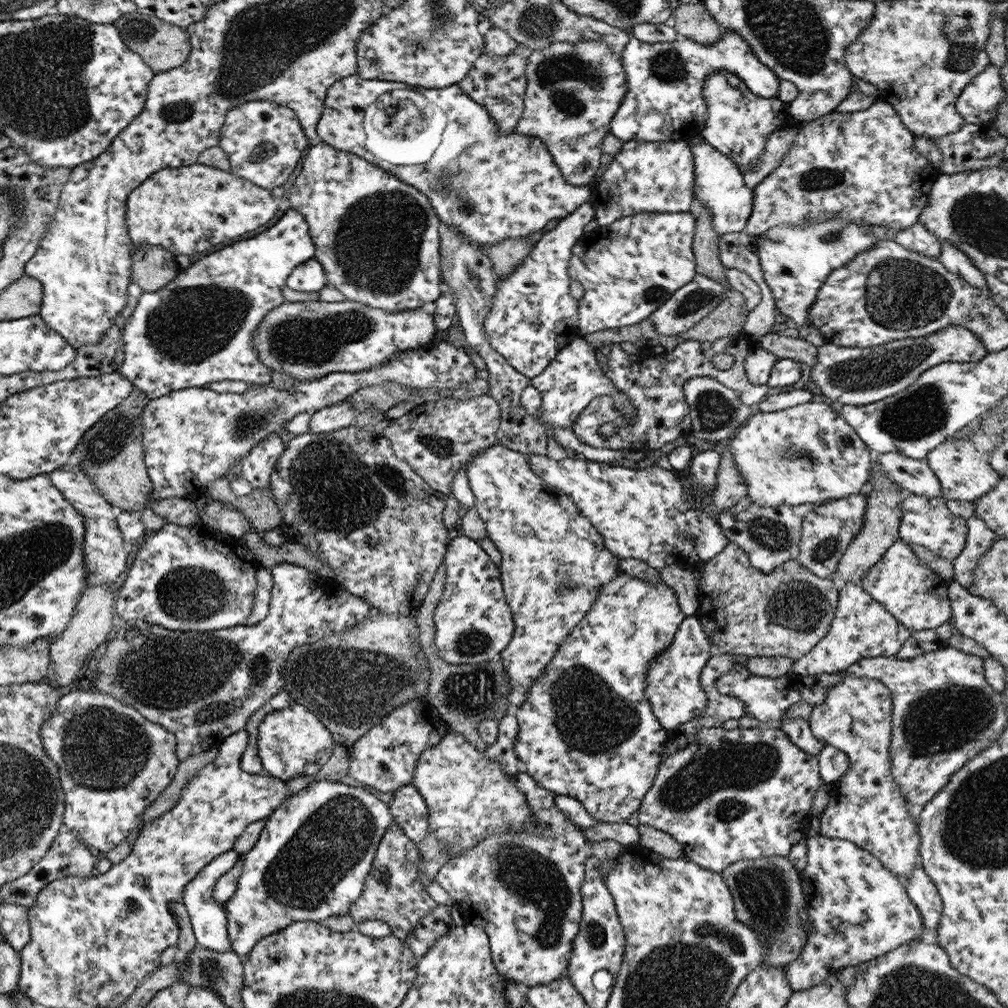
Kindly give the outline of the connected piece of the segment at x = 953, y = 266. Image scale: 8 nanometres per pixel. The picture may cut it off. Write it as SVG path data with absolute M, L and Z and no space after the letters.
M940 240L942 250L940 252L939 260L944 264L944 268L951 274L956 274L958 278L962 278L964 282L968 282L972 288L980 288L984 290L987 286L987 280L982 274L980 268L976 268L970 258L958 250L954 244Z

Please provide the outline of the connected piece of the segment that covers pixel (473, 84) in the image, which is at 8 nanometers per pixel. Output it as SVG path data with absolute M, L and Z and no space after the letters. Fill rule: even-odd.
M516 48L506 58L496 58L491 61L488 59L487 53L482 52L474 62L474 66L468 72L466 78L458 82L458 86L462 88L470 99L480 103L482 108L488 110L488 114L492 114L492 120L496 122L500 134L510 134L512 130L515 130L522 116L522 111L524 111L523 95L528 82L526 65L528 65L528 58L524 59L521 54L517 54ZM484 73L491 74L492 78L484 79Z

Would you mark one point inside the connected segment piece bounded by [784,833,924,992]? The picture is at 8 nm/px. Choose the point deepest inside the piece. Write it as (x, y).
(857, 909)

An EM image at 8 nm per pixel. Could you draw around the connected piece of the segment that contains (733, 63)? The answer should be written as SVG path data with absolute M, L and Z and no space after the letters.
M734 29L724 30L720 39L712 43L698 43L688 37L679 37L672 42L650 44L631 36L628 44L624 47L621 60L624 72L626 72L628 89L626 89L626 95L624 95L618 111L612 117L610 129L616 138L624 142L630 140L678 142L678 140L689 141L693 137L698 137L702 132L704 121L706 121L706 102L702 96L702 87L714 69L736 74L744 81L748 89L760 98L777 98L778 88L780 88L781 78L758 60L750 43Z

